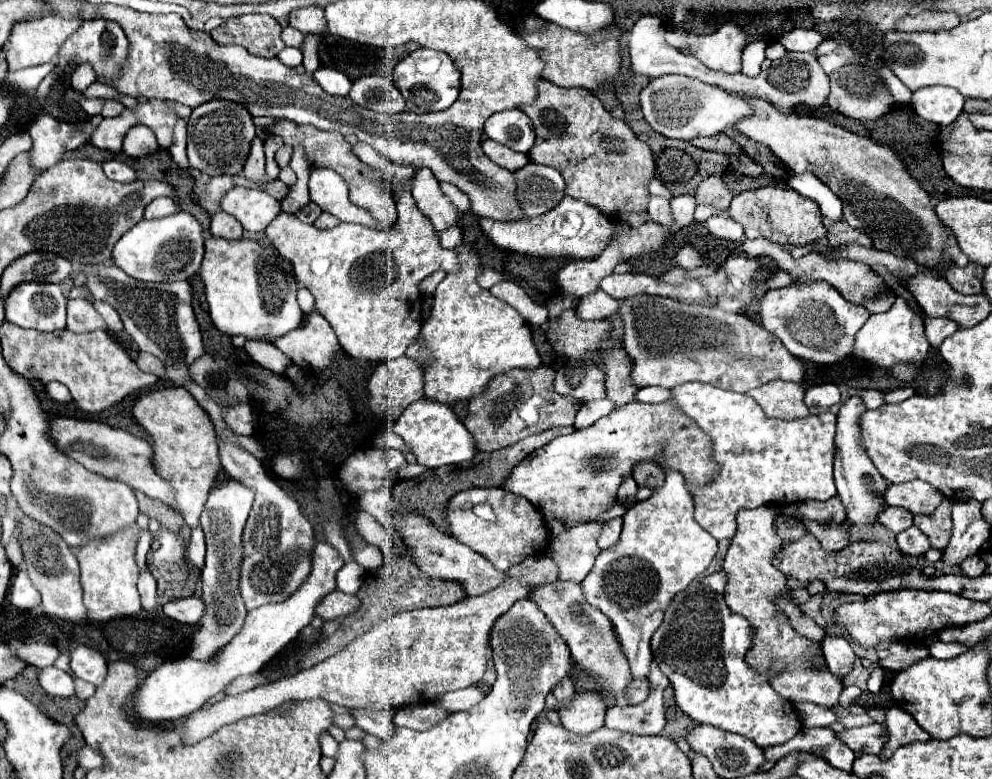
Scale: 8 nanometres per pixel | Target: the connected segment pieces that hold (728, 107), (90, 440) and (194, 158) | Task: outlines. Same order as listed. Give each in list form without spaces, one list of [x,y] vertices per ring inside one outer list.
[[[659,76],[653,78],[641,90],[641,110],[651,128],[665,138],[691,140],[697,136],[713,136],[723,132],[727,126],[737,124],[739,120],[753,116],[751,104],[737,94],[725,92],[713,84],[705,84],[689,76]]]
[[[51,418],[51,434],[53,434],[57,446],[63,452],[67,452],[73,460],[77,460],[81,466],[85,466],[87,470],[101,474],[105,478],[125,482],[133,490],[141,490],[145,496],[159,500],[173,508],[175,490],[153,468],[153,446],[147,440],[137,438],[125,430],[111,428],[101,422],[75,420],[75,418]]]
[[[211,100],[209,104],[201,104],[193,110],[187,122],[189,164],[191,168],[205,172],[209,176],[221,176],[221,174],[235,176],[245,166],[253,138],[255,138],[253,118],[239,104],[231,104],[227,100]]]

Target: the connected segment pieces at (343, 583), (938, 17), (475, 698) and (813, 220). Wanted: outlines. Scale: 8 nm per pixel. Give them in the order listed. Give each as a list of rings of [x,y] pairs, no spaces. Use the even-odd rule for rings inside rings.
[[[355,560],[345,564],[339,572],[337,572],[337,588],[345,594],[357,594],[357,590],[361,588],[361,580],[363,580],[365,568],[361,564],[357,564]]]
[[[923,10],[921,14],[901,18],[897,22],[897,30],[903,30],[903,32],[941,32],[941,30],[955,28],[959,22],[961,22],[959,16],[953,12]]]
[[[471,686],[471,688],[465,688],[465,690],[449,692],[439,702],[433,702],[433,704],[445,706],[445,710],[457,712],[457,710],[469,710],[469,708],[473,708],[483,698],[485,698],[485,692],[479,686]]]
[[[763,186],[737,194],[731,200],[729,214],[745,228],[747,238],[767,238],[775,244],[813,244],[827,234],[821,224],[821,212],[811,200],[805,200],[793,190],[783,190],[777,186]]]

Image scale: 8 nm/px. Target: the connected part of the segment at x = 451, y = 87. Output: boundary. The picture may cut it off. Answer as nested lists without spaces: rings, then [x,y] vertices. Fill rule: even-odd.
[[[419,48],[419,50],[411,52],[405,60],[401,60],[395,66],[391,78],[407,102],[405,110],[415,112],[415,114],[449,108],[457,100],[459,88],[461,88],[461,76],[455,70],[449,56],[445,56],[437,50],[429,50],[429,48]]]

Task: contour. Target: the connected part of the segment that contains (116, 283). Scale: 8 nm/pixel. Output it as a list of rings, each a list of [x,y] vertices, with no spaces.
[[[99,264],[99,266],[87,266],[87,286],[91,288],[93,296],[105,300],[111,304],[123,324],[125,332],[135,340],[139,350],[155,354],[163,366],[165,374],[163,380],[169,382],[173,388],[187,388],[191,382],[189,366],[205,354],[199,324],[193,314],[191,306],[191,286],[189,282],[139,282],[131,276],[127,276],[121,268],[115,264]]]

